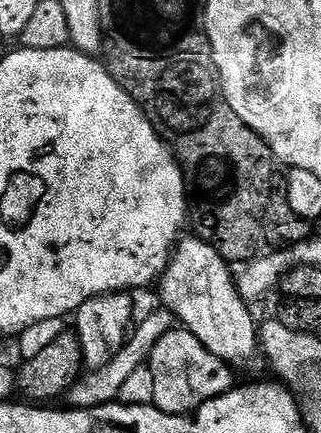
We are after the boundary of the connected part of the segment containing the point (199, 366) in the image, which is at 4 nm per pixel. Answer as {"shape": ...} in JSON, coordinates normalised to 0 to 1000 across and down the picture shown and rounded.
{"shape":[[[542,758],[508,778],[480,804],[461,834],[461,852],[480,880],[480,926],[474,935],[498,952],[545,961],[592,961],[639,928],[707,910],[732,889],[717,866],[720,848],[692,836],[598,767],[576,758]]]}

